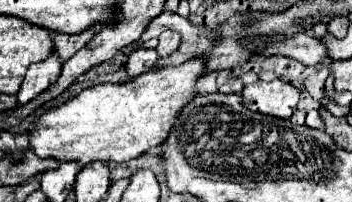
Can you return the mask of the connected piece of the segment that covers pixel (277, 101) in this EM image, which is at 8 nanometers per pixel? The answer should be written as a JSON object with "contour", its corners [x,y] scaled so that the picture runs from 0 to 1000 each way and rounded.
{"contour":[[[776,391],[764,411],[730,401],[719,421],[702,421],[685,480],[702,540],[776,569],[793,589],[821,589],[844,540],[849,441],[798,391]]]}

